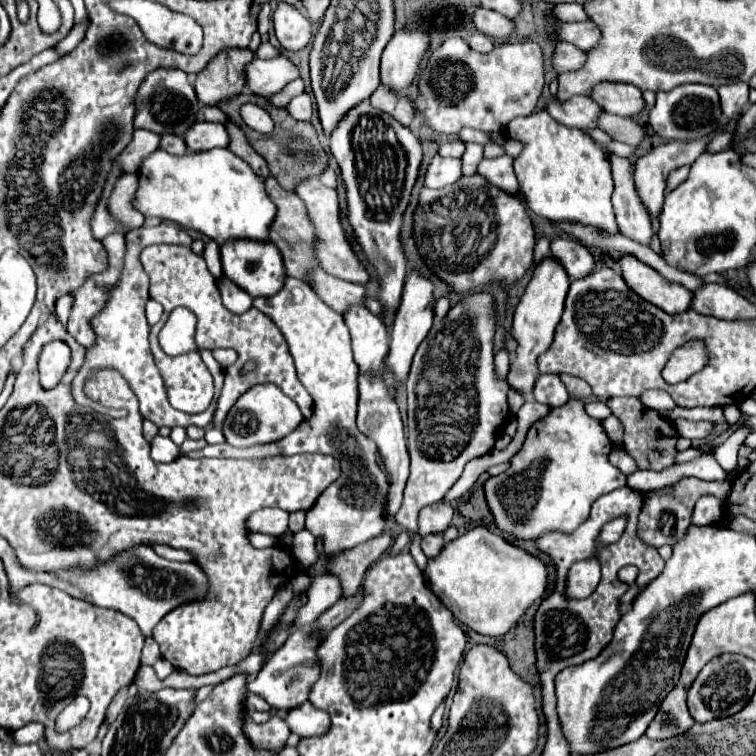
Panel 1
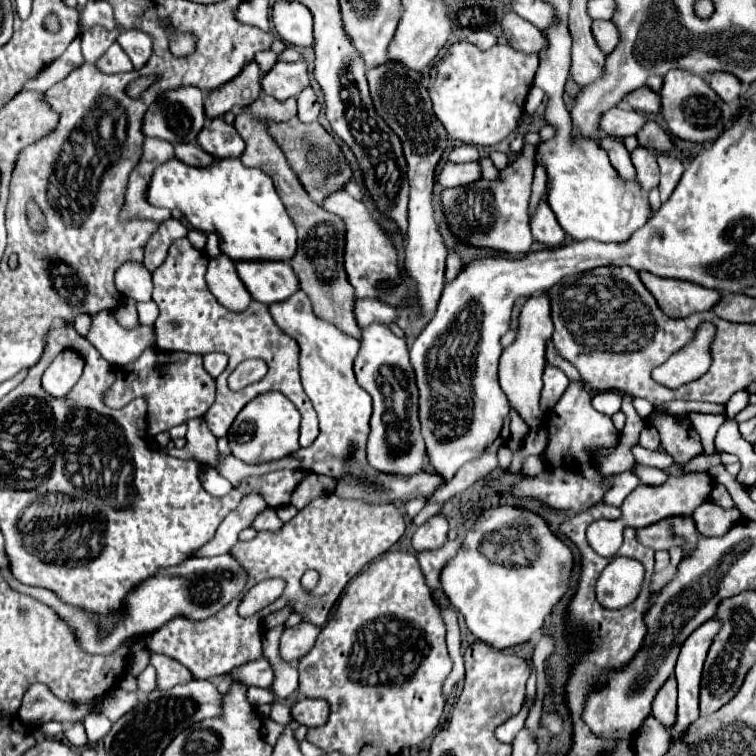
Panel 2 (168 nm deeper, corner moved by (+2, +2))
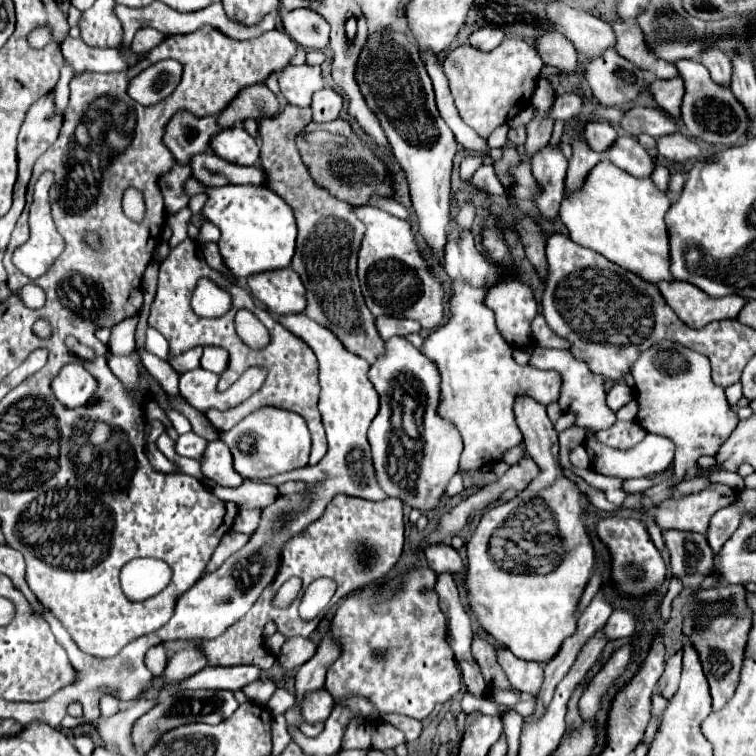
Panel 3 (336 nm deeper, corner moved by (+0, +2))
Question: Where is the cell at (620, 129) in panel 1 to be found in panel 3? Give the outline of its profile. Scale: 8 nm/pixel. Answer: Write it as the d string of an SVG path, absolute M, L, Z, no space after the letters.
M672 133L670 137L658 139L658 153L670 161L692 161L700 155L700 151L700 145L690 137L684 137L682 133Z

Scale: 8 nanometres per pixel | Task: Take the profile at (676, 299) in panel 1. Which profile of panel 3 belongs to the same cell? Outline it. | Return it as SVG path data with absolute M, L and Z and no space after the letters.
M686 281L658 283L658 287L662 289L666 303L674 309L674 313L678 313L678 317L682 317L682 321L694 329L700 329L718 319L736 319L746 305L744 297L730 295L714 299Z

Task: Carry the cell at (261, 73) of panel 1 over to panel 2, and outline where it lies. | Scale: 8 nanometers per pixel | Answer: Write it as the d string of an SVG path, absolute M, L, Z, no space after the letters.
M300 59L296 63L282 63L276 61L276 65L262 75L262 91L266 95L276 97L278 101L284 101L288 97L298 95L304 87L310 85L306 63Z

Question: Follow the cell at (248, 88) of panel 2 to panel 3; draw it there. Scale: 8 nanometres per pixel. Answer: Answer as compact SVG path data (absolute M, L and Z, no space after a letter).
M254 85L254 89L242 89L242 93L234 99L234 105L230 105L226 113L218 115L218 125L222 129L230 129L246 119L274 117L278 113L280 105L276 95L266 85Z

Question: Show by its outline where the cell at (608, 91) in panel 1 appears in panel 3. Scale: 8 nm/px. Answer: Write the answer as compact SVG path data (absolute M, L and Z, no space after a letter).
M674 77L674 79L668 79L668 81L656 79L650 85L650 93L654 95L656 103L666 113L670 113L674 119L680 119L680 107L682 107L682 97L684 97L682 87L684 87L682 77Z

